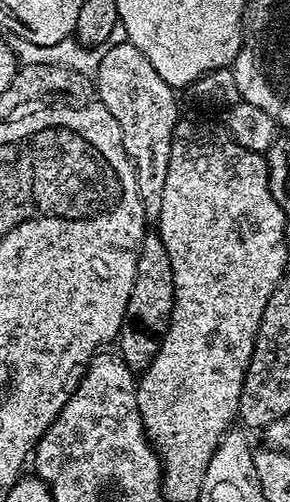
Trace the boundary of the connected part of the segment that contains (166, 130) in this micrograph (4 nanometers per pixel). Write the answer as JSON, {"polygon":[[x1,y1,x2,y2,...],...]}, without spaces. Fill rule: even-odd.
{"polygon":[[127,42,107,48,103,49,105,52,100,65,96,64,94,68,95,95,99,103,104,104,106,110,110,110,110,114,114,114,120,123,126,154,136,162,152,160,148,164,148,172,159,177,162,172,161,162,168,159,168,150,178,123,177,93,166,82,162,82,162,78,158,78,158,70,150,66,142,50]]}

